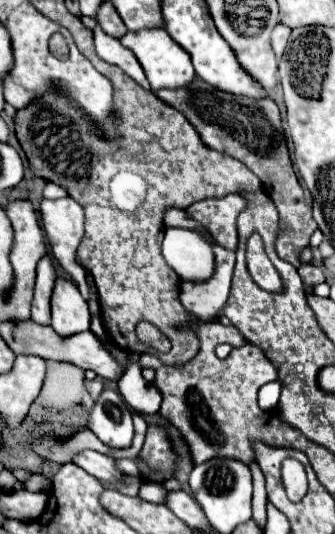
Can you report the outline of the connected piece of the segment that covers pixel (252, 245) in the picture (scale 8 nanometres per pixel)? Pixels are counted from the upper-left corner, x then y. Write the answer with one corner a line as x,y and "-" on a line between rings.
252,234
248,238
248,244
246,244
246,266
254,278
254,282
268,290
268,292
281,292
282,280
276,272
276,268
272,266
270,258
266,256
264,252
264,244
262,244
262,238
258,234

